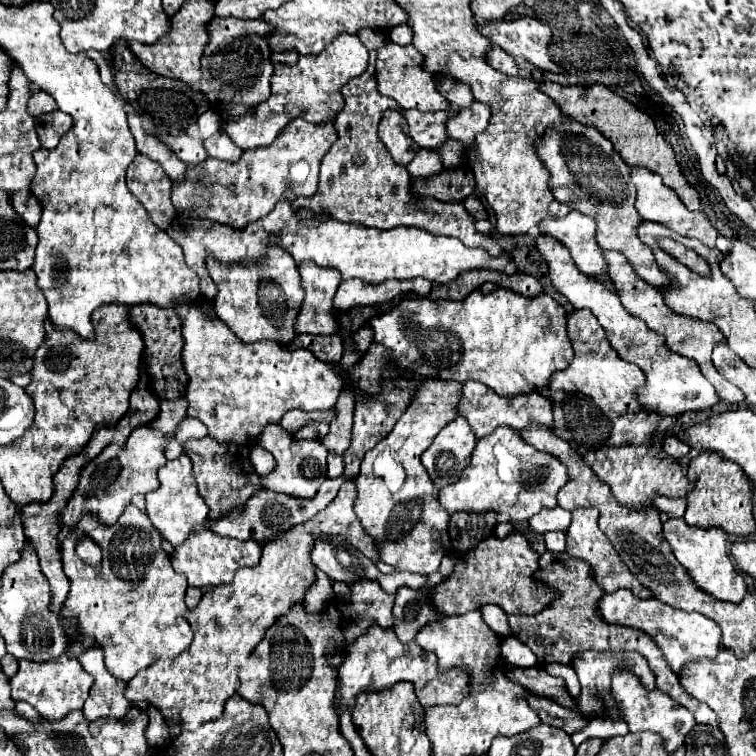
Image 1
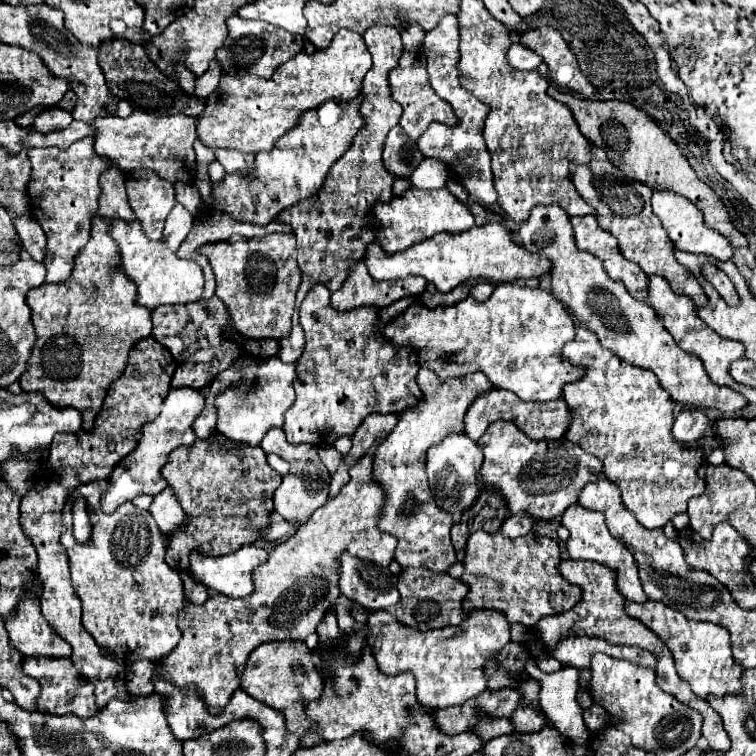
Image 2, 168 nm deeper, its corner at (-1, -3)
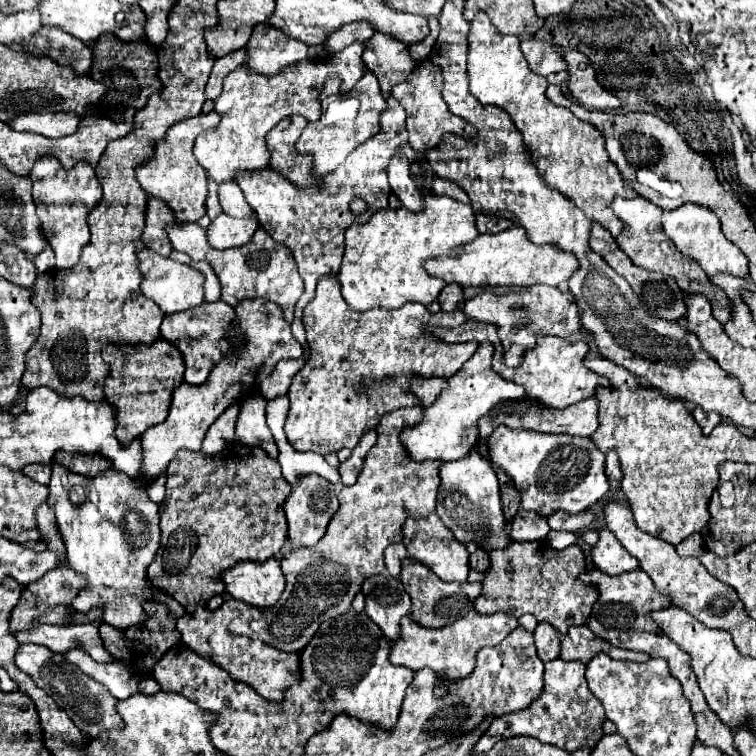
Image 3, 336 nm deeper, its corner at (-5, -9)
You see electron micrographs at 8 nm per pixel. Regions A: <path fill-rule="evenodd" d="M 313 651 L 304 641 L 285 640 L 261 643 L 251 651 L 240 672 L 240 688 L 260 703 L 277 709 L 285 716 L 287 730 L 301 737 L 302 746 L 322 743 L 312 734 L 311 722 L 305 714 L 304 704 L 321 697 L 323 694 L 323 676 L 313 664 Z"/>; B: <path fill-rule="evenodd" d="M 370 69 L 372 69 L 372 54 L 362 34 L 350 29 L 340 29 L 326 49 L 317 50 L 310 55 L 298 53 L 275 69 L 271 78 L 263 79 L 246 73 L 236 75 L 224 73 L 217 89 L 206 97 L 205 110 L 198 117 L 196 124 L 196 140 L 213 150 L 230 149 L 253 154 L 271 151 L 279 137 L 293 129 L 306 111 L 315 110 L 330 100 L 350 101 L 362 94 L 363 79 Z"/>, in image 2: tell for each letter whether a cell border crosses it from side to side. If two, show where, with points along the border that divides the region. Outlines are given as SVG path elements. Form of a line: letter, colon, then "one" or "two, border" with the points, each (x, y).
A: one
B: one

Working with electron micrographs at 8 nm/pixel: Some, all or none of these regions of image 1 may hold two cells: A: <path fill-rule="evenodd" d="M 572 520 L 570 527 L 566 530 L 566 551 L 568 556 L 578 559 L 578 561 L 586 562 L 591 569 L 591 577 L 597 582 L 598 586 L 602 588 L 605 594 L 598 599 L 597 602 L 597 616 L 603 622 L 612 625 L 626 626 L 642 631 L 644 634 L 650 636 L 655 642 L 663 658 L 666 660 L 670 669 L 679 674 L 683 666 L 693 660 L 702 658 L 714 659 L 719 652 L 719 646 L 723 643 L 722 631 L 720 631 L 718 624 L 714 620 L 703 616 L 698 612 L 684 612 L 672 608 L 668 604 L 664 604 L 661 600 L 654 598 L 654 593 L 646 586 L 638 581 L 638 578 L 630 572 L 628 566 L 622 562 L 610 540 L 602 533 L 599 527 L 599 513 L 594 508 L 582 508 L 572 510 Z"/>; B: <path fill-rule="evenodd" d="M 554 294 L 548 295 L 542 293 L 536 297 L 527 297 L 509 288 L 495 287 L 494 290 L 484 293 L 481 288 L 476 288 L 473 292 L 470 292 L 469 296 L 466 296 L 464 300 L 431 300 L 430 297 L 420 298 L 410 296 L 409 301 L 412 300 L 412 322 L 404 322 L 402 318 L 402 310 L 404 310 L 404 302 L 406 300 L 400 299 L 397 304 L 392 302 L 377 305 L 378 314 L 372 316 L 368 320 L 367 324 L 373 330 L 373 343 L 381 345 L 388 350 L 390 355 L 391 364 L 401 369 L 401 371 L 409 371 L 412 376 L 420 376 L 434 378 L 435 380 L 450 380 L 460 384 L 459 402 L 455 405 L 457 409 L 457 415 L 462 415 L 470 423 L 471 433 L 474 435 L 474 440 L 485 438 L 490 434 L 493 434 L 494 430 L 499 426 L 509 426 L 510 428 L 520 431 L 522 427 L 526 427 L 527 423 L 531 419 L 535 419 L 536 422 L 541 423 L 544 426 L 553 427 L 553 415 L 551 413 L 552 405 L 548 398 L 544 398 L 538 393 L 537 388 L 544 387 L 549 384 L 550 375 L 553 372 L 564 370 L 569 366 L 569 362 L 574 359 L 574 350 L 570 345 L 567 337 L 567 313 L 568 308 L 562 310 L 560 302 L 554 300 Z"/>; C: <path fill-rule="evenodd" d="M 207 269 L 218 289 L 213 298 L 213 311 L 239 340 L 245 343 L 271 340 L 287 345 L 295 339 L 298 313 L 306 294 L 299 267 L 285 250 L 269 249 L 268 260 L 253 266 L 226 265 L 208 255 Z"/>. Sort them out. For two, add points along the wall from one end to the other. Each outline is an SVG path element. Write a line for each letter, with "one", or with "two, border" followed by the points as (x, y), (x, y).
A: two, border (605, 593), (620, 587), (627, 587), (639, 597), (653, 597)
B: two, border (459, 383), (466, 379), (475, 380), (501, 396), (536, 391)
C: one

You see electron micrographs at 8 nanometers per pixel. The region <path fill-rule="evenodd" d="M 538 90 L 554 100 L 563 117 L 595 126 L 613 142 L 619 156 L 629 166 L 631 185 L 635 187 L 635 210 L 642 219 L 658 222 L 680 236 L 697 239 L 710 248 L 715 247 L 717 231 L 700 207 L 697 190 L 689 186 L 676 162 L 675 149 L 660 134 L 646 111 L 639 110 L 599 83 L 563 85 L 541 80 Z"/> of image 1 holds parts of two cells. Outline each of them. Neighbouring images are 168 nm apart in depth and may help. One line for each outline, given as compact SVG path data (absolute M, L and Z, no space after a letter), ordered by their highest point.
M541 80L538 90L554 100L558 109L562 111L563 117L595 126L600 133L606 135L606 138L613 142L614 148L618 151L619 156L624 159L627 166L642 166L650 172L659 174L663 183L674 190L674 193L678 195L680 201L688 209L693 211L702 210L697 190L694 190L693 186L689 186L678 162L676 162L675 149L665 140L664 135L660 134L651 116L648 116L646 111L639 110L631 102L627 102L624 98L614 94L610 88L606 88L604 84L599 83L563 85Z
M630 166L629 176L631 185L635 187L635 210L638 211L642 219L658 222L680 236L697 239L710 248L715 247L717 231L708 220L708 217L705 216L702 210L693 211L688 209L680 201L678 195L674 193L674 190L671 190L663 183L659 174L650 172L650 170L642 166Z

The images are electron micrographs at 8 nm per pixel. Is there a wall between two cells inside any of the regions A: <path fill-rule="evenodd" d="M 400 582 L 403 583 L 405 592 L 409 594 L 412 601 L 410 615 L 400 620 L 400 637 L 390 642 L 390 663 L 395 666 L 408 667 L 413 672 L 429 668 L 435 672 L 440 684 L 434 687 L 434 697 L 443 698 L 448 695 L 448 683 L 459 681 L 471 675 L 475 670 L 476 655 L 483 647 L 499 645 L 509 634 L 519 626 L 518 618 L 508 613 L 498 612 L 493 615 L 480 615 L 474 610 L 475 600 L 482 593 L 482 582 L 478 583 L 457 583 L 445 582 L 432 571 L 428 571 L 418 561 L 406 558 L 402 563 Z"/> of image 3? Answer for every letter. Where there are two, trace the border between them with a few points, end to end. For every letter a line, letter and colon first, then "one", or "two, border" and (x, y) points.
A: two, border (473, 609), (438, 629), (424, 628), (414, 622), (410, 615)

